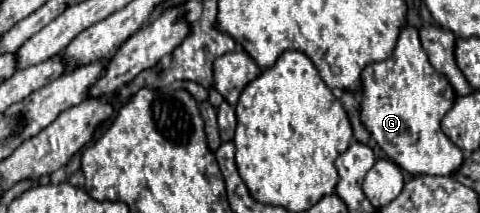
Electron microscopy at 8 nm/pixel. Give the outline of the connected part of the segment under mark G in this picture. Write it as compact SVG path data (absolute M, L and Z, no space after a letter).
M409 24L401 28L397 46L393 50L393 56L375 62L363 68L361 72L361 122L371 132L379 148L405 172L409 174L433 174L433 176L451 176L463 162L461 150L443 134L441 130L441 118L453 106L455 102L455 90L449 84L449 80L439 74L431 64L429 58L419 42L417 30Z

